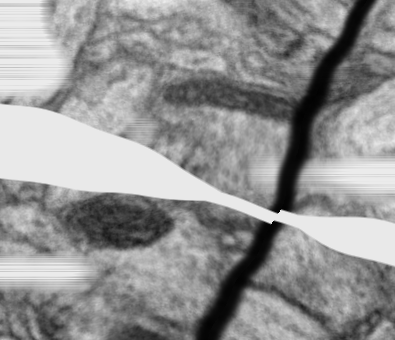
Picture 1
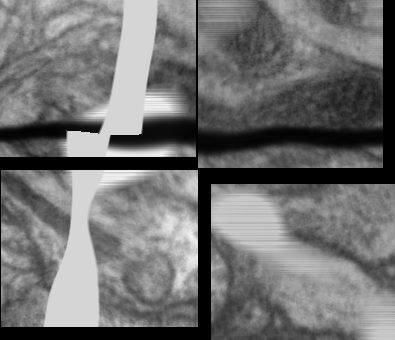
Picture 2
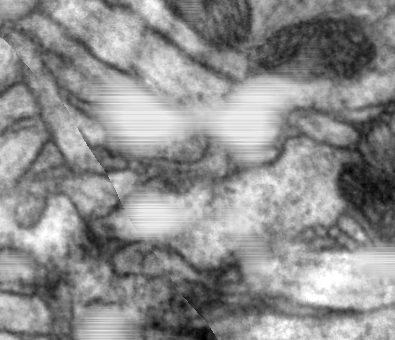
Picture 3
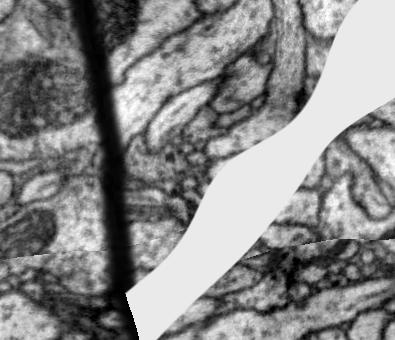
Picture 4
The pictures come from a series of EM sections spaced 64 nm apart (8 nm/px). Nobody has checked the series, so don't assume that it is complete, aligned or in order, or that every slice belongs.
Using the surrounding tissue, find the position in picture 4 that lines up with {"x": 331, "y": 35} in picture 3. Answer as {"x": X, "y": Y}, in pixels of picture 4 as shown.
{"x": 26, "y": 79}

